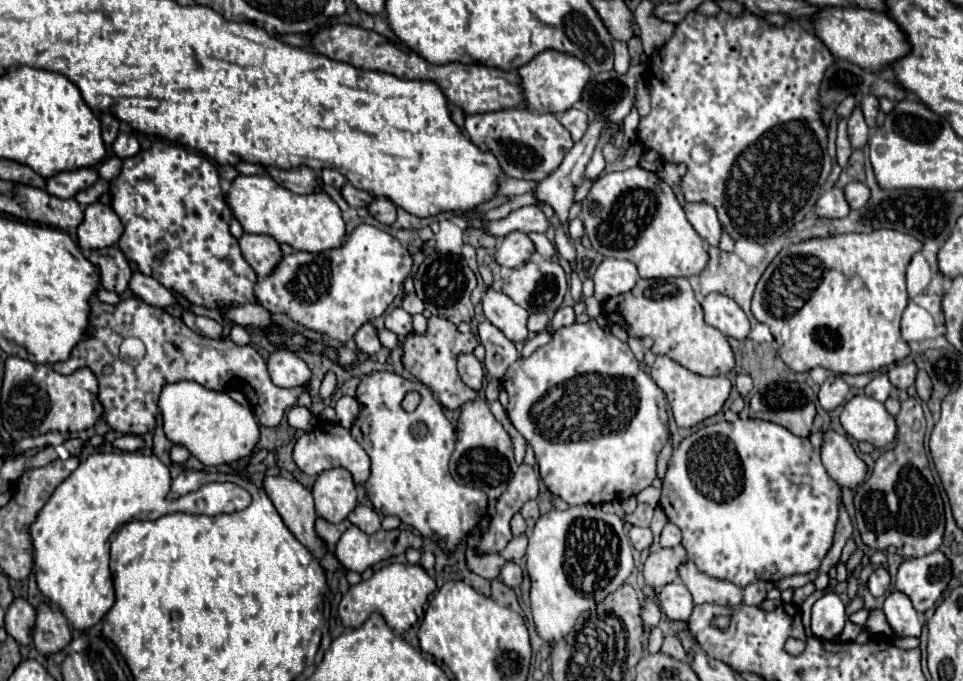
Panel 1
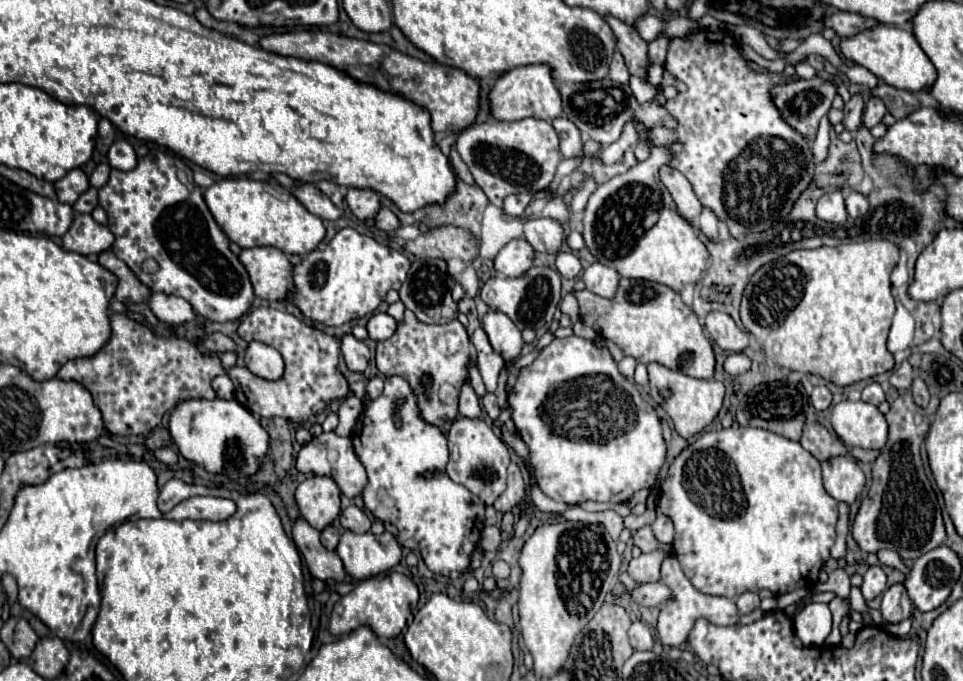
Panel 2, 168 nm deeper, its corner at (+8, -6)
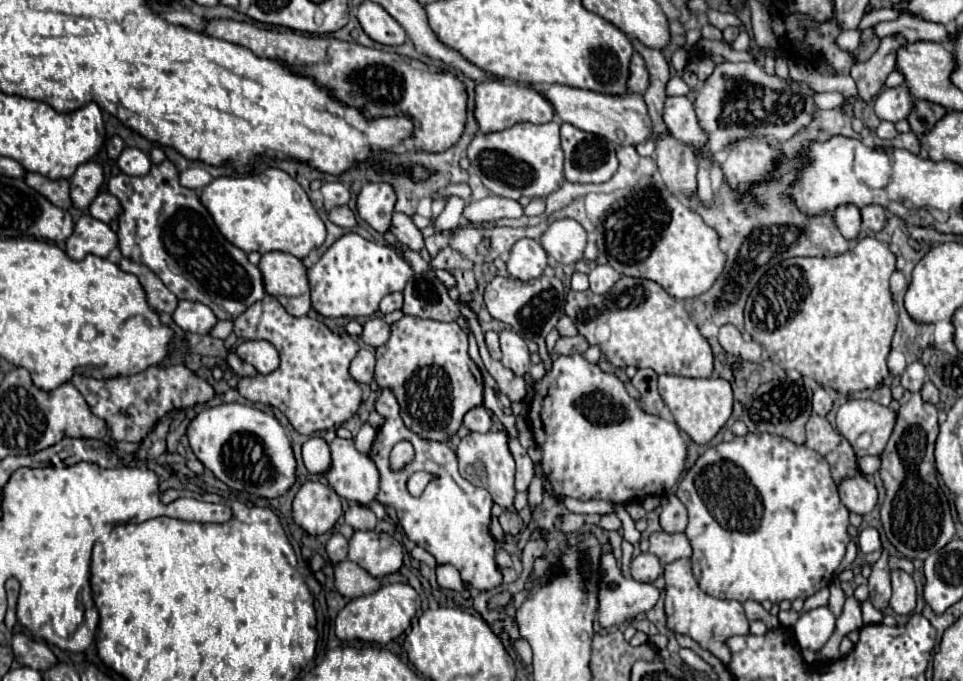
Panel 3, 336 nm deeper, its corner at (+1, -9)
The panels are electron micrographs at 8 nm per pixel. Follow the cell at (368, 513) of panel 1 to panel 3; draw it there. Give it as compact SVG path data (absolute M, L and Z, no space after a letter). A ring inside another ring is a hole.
M352 503L350 509L346 511L346 523L352 527L352 529L362 529L362 531L370 531L376 527L376 515L370 511L370 507L366 505L358 505L358 503Z

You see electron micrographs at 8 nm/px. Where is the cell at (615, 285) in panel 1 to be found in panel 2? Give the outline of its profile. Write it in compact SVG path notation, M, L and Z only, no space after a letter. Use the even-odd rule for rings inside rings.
M593 262L581 276L581 280L585 282L587 290L603 296L603 298L613 298L615 290L619 288L619 272L615 268L609 268L601 262Z

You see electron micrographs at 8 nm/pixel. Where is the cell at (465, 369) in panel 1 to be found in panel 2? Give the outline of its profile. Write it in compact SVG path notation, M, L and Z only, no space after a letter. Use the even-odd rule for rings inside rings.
M467 380L461 388L461 396L459 396L459 414L467 416L467 418L479 418L481 414L481 406L479 406L479 396L475 394L471 382Z

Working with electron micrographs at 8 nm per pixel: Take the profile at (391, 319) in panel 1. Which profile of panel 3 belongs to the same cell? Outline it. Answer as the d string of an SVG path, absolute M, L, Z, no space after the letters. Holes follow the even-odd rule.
M370 317L364 325L362 325L362 341L370 347L380 347L388 341L390 337L390 325L382 319L382 317Z

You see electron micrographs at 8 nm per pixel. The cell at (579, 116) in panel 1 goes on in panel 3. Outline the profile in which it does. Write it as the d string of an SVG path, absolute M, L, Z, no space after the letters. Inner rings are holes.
M562 123L560 137L562 137L564 155L566 155L566 159L564 159L566 181L570 181L570 183L604 183L616 173L616 169L618 169L616 145L612 145L604 137L580 131L578 127L574 127L570 123Z

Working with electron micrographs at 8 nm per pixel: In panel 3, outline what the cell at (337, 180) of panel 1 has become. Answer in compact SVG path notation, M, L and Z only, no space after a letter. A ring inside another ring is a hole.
M334 181L334 183L324 183L324 185L320 187L320 191L322 191L322 197L324 197L324 209L332 209L332 207L338 207L338 205L348 203L348 199L342 201L342 197L348 195L348 193L346 193L346 187L342 187L338 181Z

